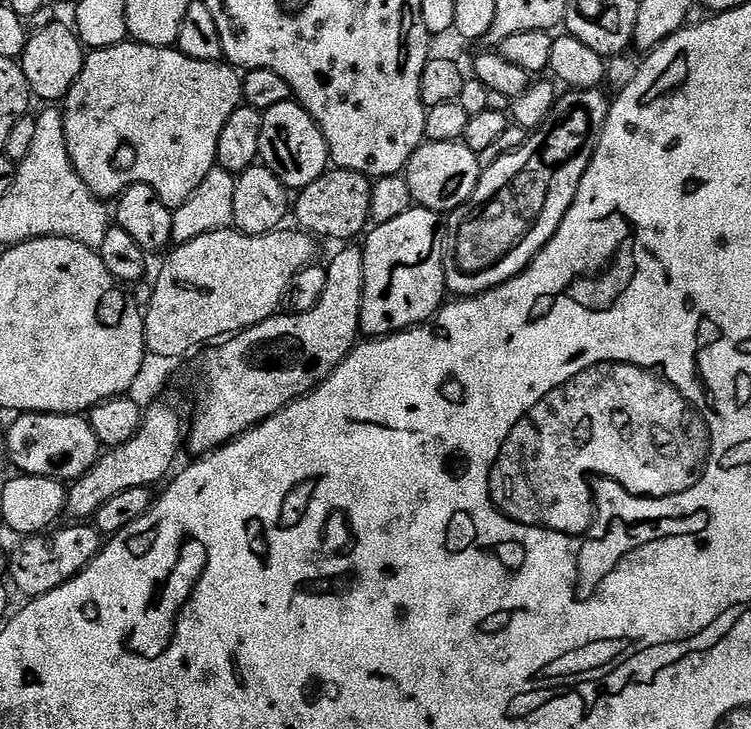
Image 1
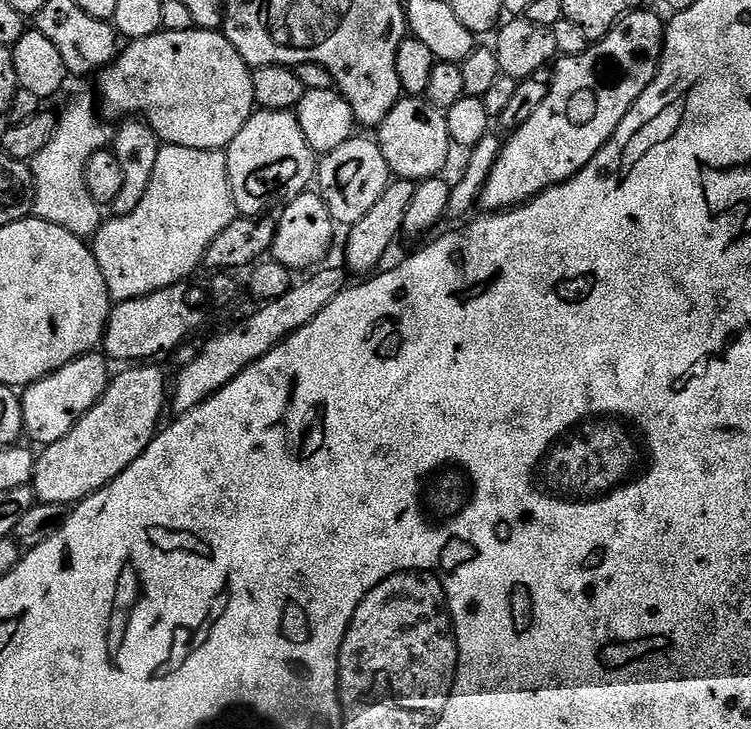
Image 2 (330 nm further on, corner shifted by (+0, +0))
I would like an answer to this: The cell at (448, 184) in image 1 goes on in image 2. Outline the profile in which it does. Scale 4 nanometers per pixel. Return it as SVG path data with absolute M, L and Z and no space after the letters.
M401 98L380 123L378 143L389 173L402 180L417 182L440 176L448 164L448 155L454 152L445 113L424 98Z

